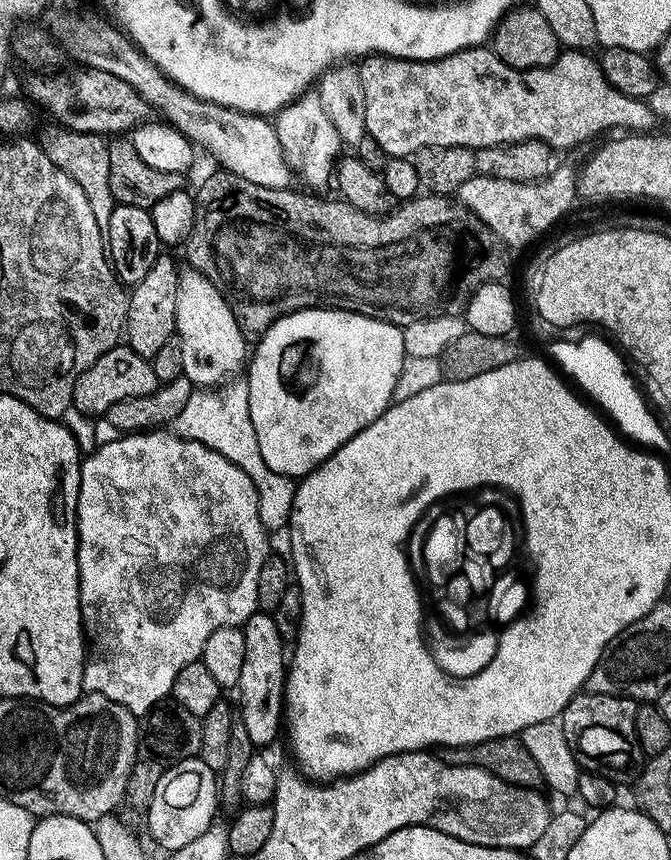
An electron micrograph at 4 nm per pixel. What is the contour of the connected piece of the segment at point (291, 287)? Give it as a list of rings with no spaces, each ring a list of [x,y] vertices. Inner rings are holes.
[[[216,170],[216,173],[213,176],[208,176],[204,181],[200,184],[200,189],[195,189],[194,195],[196,198],[196,221],[194,222],[194,230],[190,234],[190,238],[186,241],[186,249],[188,248],[188,260],[193,269],[197,272],[203,272],[205,276],[208,277],[210,282],[214,282],[216,284],[216,288],[222,294],[222,298],[226,298],[226,302],[230,306],[230,310],[234,314],[234,318],[238,322],[238,326],[242,330],[242,334],[244,335],[245,341],[248,342],[256,342],[259,341],[261,336],[266,334],[266,330],[270,330],[270,326],[275,322],[275,320],[280,320],[283,316],[290,315],[291,312],[301,312],[302,310],[306,310],[307,308],[314,307],[322,307],[322,308],[340,308],[344,312],[357,312],[358,314],[362,314],[363,316],[369,316],[370,318],[374,318],[375,320],[385,320],[387,324],[395,324],[397,326],[405,326],[410,323],[418,322],[422,319],[430,319],[435,316],[457,316],[459,317],[461,313],[467,309],[468,300],[472,297],[469,292],[466,292],[466,288],[464,288],[464,278],[466,276],[470,276],[470,272],[484,260],[486,262],[486,256],[488,256],[488,252],[490,252],[490,246],[492,246],[492,242],[499,242],[500,238],[496,235],[496,233],[492,232],[491,229],[487,227],[477,217],[474,213],[465,210],[455,199],[449,198],[447,195],[433,195],[433,194],[420,194],[417,195],[413,199],[409,199],[403,201],[395,210],[388,213],[386,216],[368,216],[362,210],[358,210],[357,208],[351,208],[350,205],[346,202],[341,202],[339,199],[336,200],[315,200],[312,196],[302,196],[298,192],[292,192],[293,189],[291,187],[280,188],[280,189],[272,189],[270,186],[260,186],[259,184],[253,182],[252,180],[247,180],[246,178],[242,178],[238,174],[234,174],[233,172],[225,172],[223,170]],[[376,256],[380,256],[380,276],[376,276]]]

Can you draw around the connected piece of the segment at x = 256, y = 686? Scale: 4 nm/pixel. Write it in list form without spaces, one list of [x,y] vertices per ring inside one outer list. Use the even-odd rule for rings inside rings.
[[[255,611],[251,618],[245,620],[242,627],[246,638],[246,658],[242,661],[242,678],[238,685],[240,692],[240,708],[238,704],[238,718],[246,724],[250,740],[257,749],[262,750],[267,744],[276,740],[276,735],[282,732],[282,717],[285,715],[284,681],[286,679],[286,648],[284,652],[284,636],[280,633],[277,617],[270,612]]]

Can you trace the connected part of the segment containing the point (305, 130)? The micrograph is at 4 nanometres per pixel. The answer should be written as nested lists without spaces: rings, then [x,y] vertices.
[[[305,94],[291,106],[275,113],[274,127],[292,172],[299,178],[301,176],[312,188],[324,188],[330,184],[341,155],[342,141],[323,109],[319,95]]]

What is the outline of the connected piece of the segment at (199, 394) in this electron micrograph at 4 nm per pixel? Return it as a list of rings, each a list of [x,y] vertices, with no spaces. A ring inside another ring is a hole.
[[[233,378],[219,385],[215,390],[192,391],[186,406],[182,406],[182,410],[176,415],[174,432],[184,440],[204,444],[210,450],[222,454],[230,463],[237,464],[252,479],[258,494],[260,523],[265,529],[283,529],[287,525],[288,516],[292,513],[294,484],[289,477],[270,470],[270,466],[262,462],[262,454],[258,450],[258,442],[250,422],[247,379]]]

